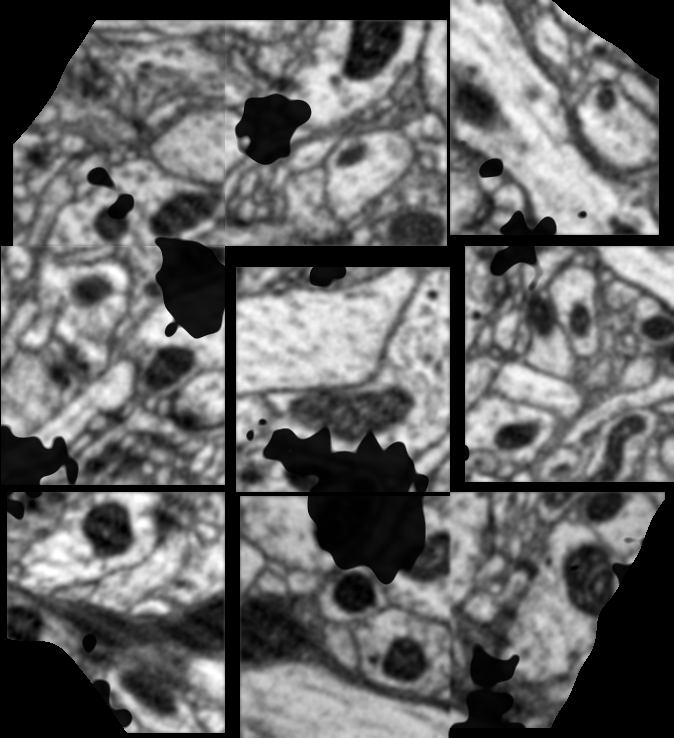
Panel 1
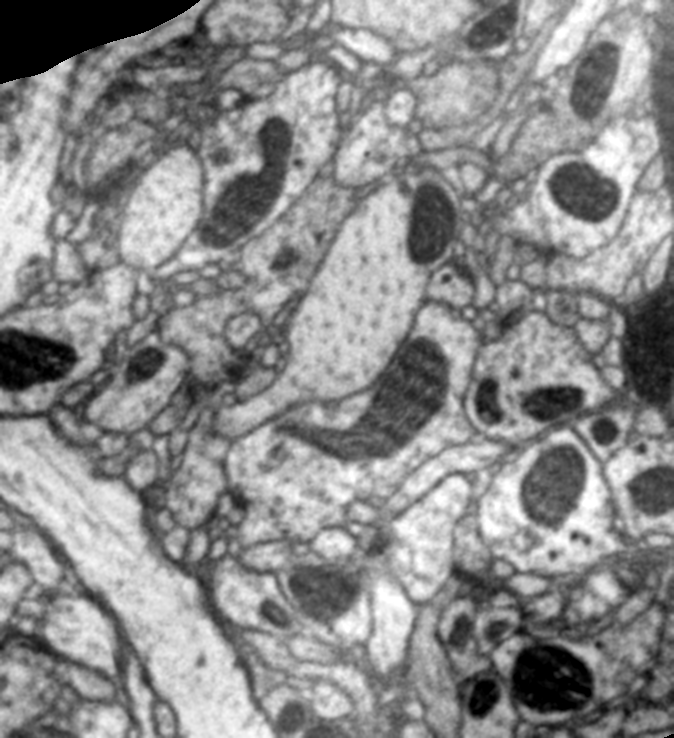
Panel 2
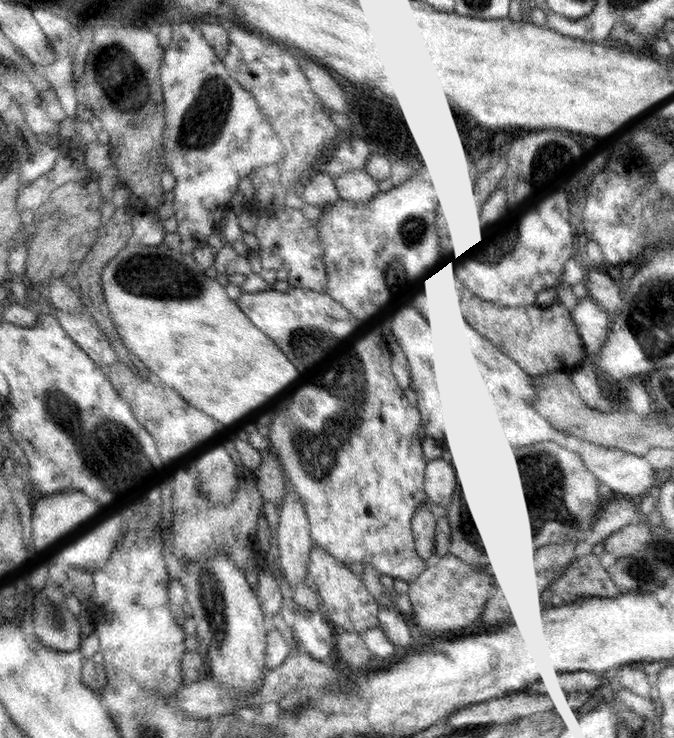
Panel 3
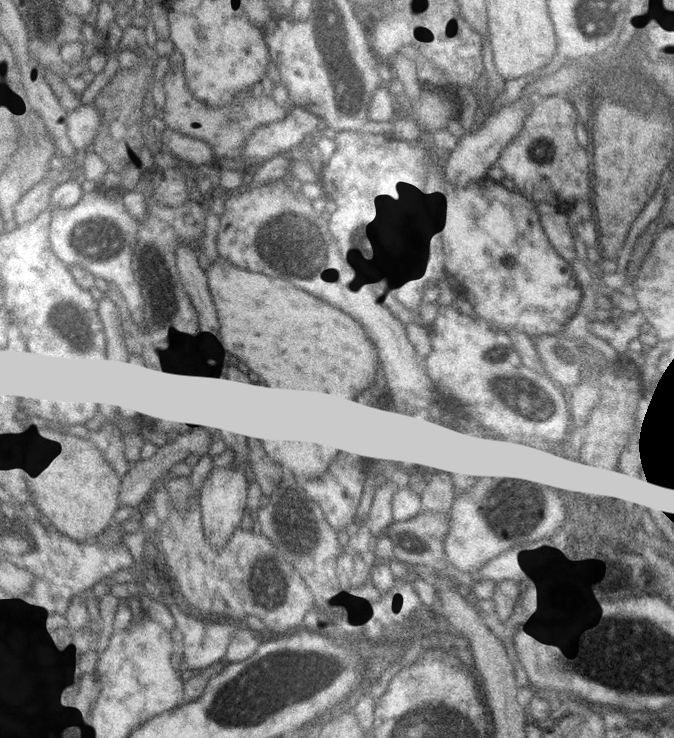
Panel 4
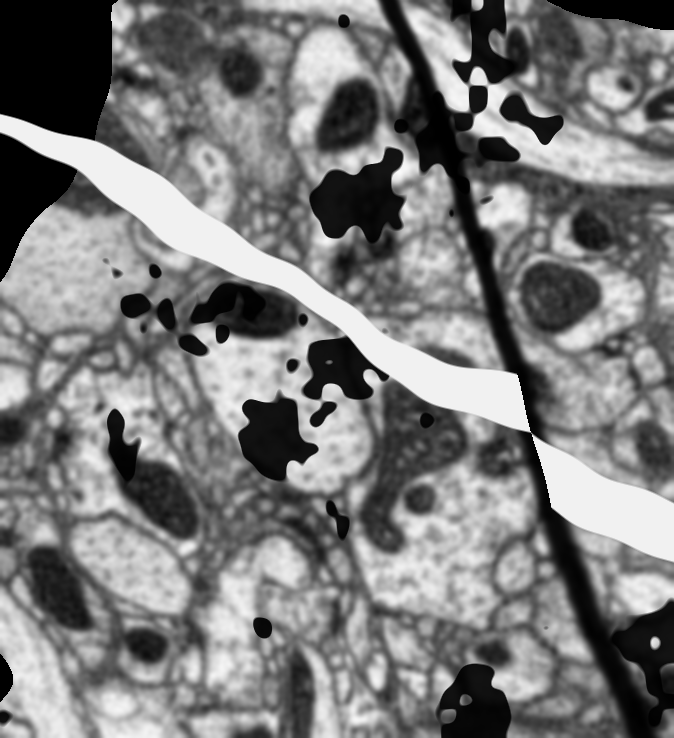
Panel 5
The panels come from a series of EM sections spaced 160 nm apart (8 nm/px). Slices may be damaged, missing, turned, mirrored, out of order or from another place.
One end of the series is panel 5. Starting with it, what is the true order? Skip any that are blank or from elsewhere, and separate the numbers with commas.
5, 3, 2, 1, 4

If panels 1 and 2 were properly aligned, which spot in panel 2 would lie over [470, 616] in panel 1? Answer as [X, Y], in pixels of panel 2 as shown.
[613, 571]

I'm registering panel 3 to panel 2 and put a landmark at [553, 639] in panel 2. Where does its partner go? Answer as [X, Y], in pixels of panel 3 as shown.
[630, 289]

